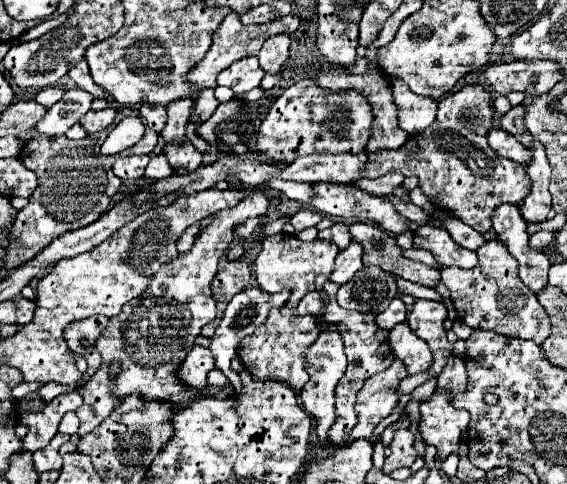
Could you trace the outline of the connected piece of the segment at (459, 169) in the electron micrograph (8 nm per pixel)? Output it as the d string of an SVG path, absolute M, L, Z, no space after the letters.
M470 84L454 94L448 94L438 102L436 120L426 130L410 136L406 144L402 144L398 150L380 150L370 154L362 178L372 180L388 172L400 172L402 176L416 176L420 180L420 190L428 196L428 200L436 208L452 212L458 220L472 226L476 232L488 232L492 228L492 212L496 206L518 204L526 196L526 192L530 192L530 178L526 178L526 170L520 164L498 156L488 144L486 134L492 130L494 120L494 110L490 104L492 92L480 84Z

